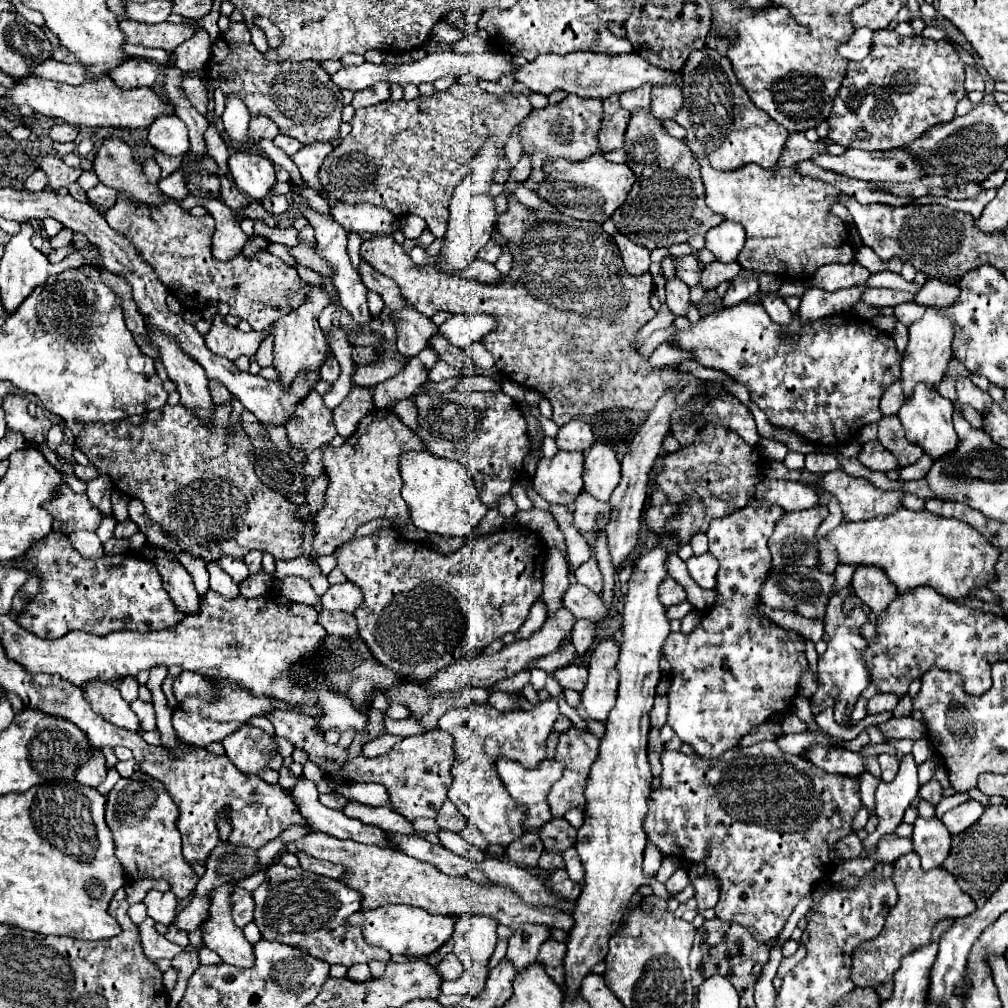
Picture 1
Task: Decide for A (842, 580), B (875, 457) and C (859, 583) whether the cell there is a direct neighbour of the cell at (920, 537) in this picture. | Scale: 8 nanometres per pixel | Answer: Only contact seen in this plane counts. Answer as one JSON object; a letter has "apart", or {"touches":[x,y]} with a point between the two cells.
{"A":{"touches":[848,563]},"B":"apart","C":{"touches":[884,574]}}

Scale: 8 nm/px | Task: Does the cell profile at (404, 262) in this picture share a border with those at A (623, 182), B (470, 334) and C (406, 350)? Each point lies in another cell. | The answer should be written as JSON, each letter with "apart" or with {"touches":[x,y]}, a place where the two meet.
{"A":{"touches":[584,220]},"B":{"touches":[482,314]},"C":{"touches":[419,312]}}

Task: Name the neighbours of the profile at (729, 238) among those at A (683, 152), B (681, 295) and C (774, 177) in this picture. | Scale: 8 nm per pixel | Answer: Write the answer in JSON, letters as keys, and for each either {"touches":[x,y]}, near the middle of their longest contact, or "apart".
{"A":{"touches":[713,227]},"B":"apart","C":{"touches":[744,234]}}

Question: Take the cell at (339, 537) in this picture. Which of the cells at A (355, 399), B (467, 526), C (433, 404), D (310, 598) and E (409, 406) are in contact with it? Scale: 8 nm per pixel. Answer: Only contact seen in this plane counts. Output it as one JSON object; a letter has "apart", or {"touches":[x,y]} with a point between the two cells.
{"A":{"touches":[359,422]},"B":{"touches":[402,479]},"C":{"touches":[422,440]},"D":"apart","E":{"touches":[403,422]}}

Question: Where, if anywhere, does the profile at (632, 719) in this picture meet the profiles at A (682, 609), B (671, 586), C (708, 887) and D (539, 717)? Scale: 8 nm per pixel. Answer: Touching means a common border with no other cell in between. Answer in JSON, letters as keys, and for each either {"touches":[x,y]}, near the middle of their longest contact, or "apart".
{"A":{"touches":[666,614]},"B":{"touches":[658,592]},"C":{"touches":[693,889]},"D":"apart"}

